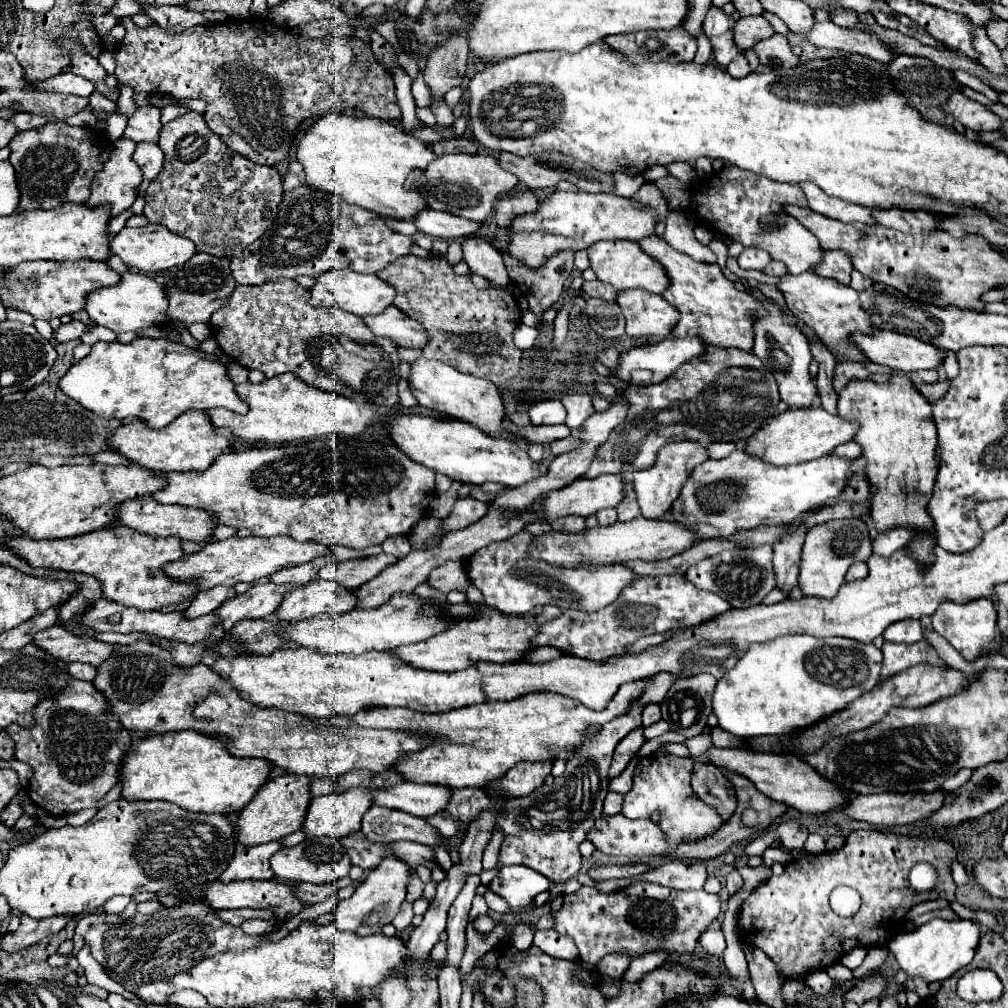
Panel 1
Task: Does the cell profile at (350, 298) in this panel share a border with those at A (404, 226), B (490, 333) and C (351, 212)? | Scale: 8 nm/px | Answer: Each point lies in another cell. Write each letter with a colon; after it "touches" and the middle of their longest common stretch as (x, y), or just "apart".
A: apart
B: touches (389, 284)
C: touches (348, 269)

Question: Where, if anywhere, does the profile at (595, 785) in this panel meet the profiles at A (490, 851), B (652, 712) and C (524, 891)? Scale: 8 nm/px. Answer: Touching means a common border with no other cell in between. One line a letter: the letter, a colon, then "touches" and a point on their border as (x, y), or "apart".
A: touches (502, 842)
B: touches (643, 709)
C: touches (529, 868)

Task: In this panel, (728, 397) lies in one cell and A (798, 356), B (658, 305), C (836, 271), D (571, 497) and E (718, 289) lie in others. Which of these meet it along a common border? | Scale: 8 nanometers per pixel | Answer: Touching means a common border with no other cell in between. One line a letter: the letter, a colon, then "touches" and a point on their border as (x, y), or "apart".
A: touches (768, 371)
B: apart
C: apart
D: touches (608, 473)
E: touches (729, 347)

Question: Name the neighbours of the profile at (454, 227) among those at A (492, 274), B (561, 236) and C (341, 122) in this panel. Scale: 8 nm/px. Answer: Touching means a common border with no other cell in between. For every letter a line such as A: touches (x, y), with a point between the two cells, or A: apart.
A: touches (468, 236)
B: apart
C: touches (420, 212)

